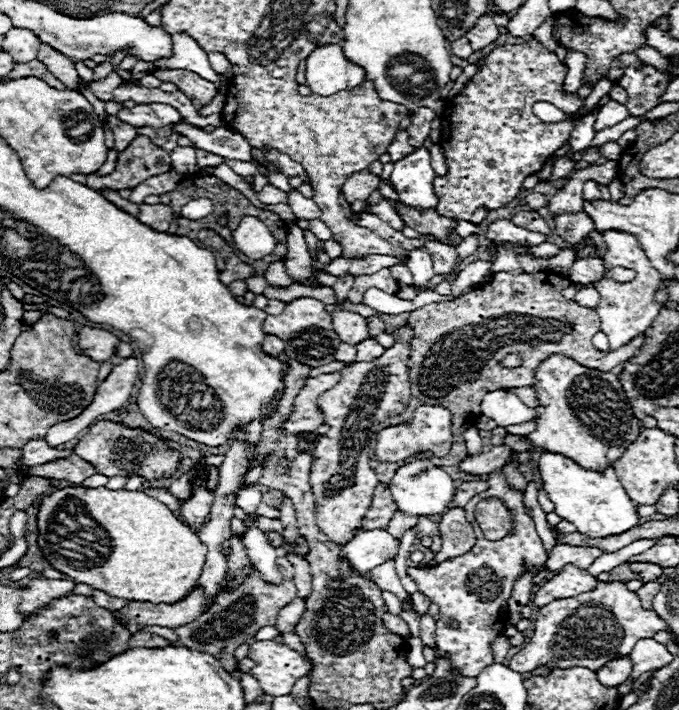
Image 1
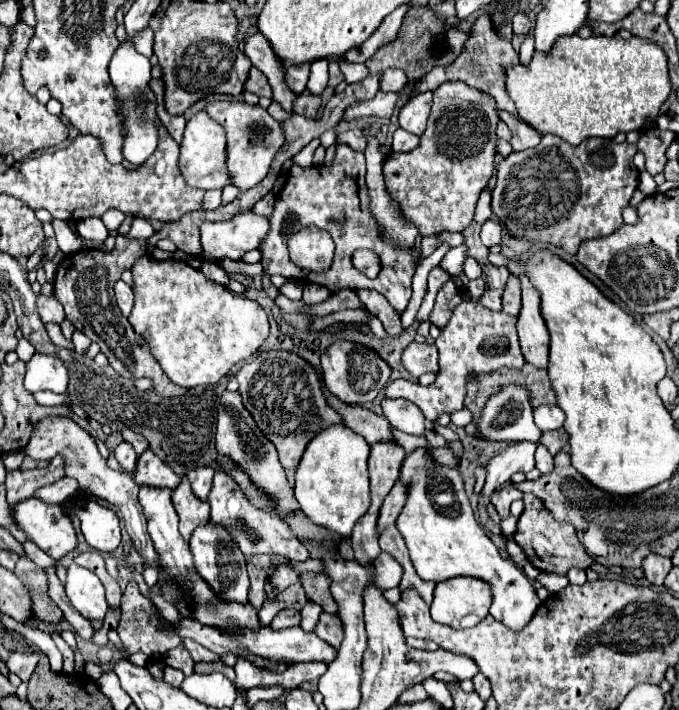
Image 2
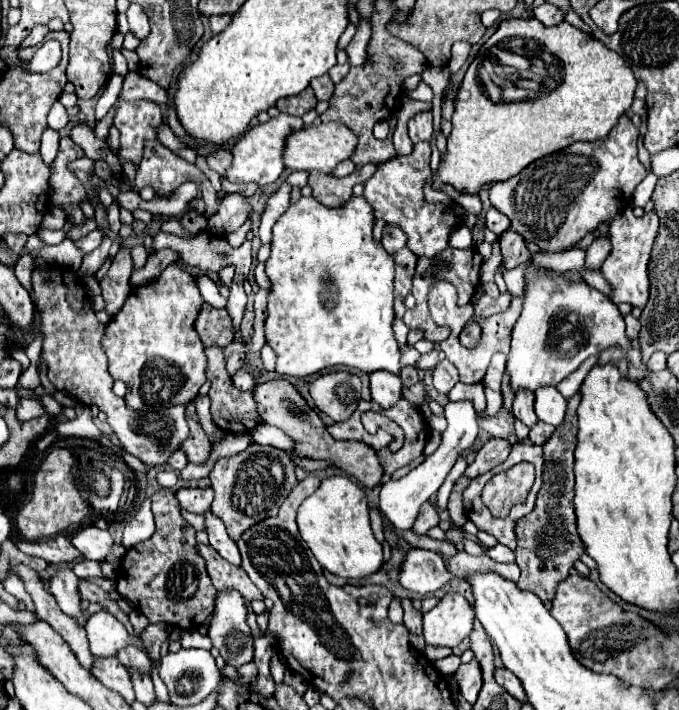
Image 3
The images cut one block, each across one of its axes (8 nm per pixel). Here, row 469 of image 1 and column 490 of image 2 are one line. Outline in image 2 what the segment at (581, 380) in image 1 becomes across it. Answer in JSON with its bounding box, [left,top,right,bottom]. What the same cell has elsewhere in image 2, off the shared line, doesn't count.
[430,576,492,628]

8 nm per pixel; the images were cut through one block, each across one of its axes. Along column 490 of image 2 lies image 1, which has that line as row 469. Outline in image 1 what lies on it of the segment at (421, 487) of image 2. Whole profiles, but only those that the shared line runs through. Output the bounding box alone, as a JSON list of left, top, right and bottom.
[540,452,640,538]

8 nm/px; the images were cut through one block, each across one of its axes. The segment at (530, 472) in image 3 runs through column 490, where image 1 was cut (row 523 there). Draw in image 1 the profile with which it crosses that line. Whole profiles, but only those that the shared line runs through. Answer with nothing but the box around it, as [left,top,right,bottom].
[474,498,512,540]

